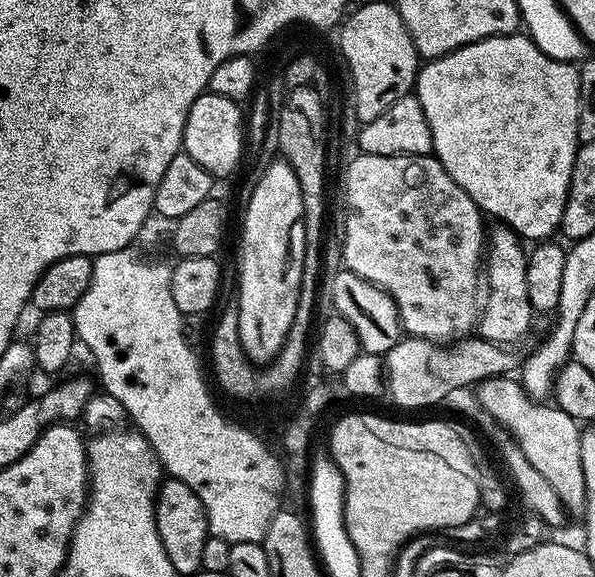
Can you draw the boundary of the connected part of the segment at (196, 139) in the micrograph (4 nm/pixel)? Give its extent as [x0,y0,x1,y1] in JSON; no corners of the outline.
[182,93,243,177]

